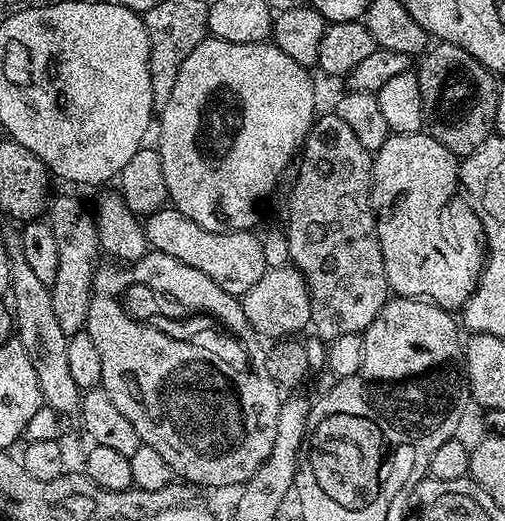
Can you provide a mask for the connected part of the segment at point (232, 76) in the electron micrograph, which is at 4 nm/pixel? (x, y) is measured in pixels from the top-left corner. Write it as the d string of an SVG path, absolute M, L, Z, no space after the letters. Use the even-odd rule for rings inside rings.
M207 36L190 55L186 55L186 63L182 63L182 71L178 71L178 80L174 82L174 91L170 91L170 99L162 106L158 113L158 125L160 121L160 145L158 152L162 159L162 175L166 175L166 187L168 188L168 200L186 219L194 219L198 227L206 227L206 231L218 231L219 233L238 233L253 228L256 216L260 213L260 200L271 198L278 177L282 169L297 156L298 150L303 146L304 138L312 129L312 122L318 116L316 110L316 89L312 86L312 77L305 66L294 63L290 55L284 54L277 45L268 41L258 43L226 43L214 36Z

